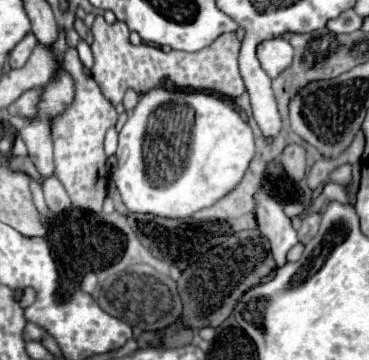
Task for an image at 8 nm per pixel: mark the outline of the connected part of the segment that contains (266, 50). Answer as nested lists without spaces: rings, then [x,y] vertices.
[[[284,38],[264,40],[256,48],[256,56],[270,78],[276,78],[282,70],[292,64],[292,46]]]

